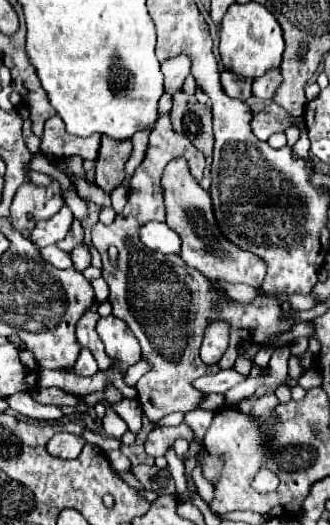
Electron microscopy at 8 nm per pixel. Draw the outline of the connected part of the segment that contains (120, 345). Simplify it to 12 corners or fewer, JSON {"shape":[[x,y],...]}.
{"shape":[[100,318],[96,332],[120,366],[140,362],[140,346],[126,322]]}

